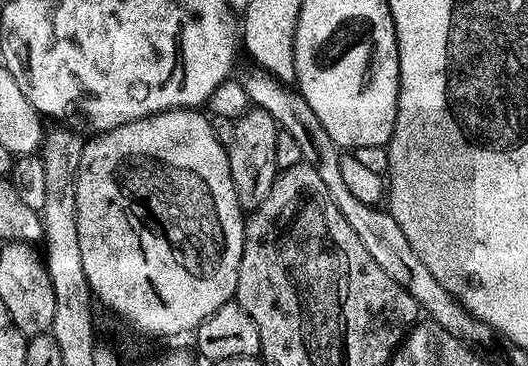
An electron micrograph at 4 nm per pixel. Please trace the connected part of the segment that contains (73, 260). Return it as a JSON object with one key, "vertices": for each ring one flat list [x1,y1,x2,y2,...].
{"vertices":[[58,128,45,135,40,148,44,164,44,208,40,212,42,255,56,297,50,334,58,347,62,342,82,342,82,334,96,334,91,306,94,297,81,263,79,232,76,228,75,182,83,145,83,139,76,138,72,131]]}

